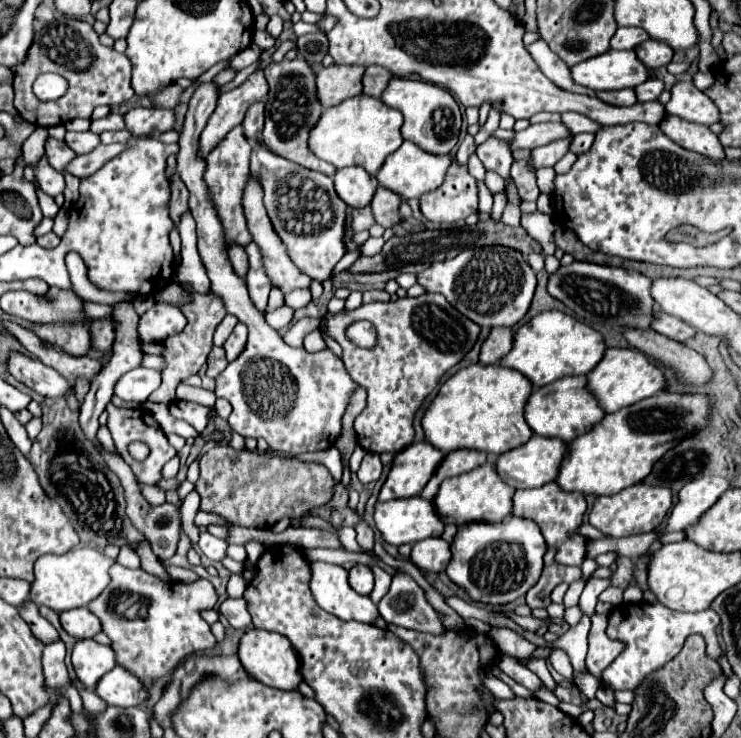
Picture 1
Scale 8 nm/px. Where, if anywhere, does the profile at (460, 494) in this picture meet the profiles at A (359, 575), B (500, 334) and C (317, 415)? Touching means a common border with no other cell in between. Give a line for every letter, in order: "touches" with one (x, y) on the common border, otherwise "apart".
A: apart
B: apart
C: apart

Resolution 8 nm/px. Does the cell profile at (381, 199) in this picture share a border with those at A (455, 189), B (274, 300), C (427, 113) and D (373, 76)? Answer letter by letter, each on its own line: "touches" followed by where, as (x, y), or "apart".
A: apart
B: apart
C: apart
D: apart

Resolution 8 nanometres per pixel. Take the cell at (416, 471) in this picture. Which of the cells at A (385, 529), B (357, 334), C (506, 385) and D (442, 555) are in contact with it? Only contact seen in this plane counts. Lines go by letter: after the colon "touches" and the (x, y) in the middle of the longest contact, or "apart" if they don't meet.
A: touches (398, 498)
B: apart
C: touches (434, 446)
D: apart

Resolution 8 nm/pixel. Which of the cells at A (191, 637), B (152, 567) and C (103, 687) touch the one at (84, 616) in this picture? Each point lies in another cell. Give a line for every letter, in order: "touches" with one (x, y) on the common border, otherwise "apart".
A: touches (96, 616)
B: apart
C: apart

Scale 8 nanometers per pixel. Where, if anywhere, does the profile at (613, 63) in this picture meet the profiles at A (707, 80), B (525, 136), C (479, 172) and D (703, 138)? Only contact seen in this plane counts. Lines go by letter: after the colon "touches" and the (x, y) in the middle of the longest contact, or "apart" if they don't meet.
A: apart
B: apart
C: apart
D: apart

